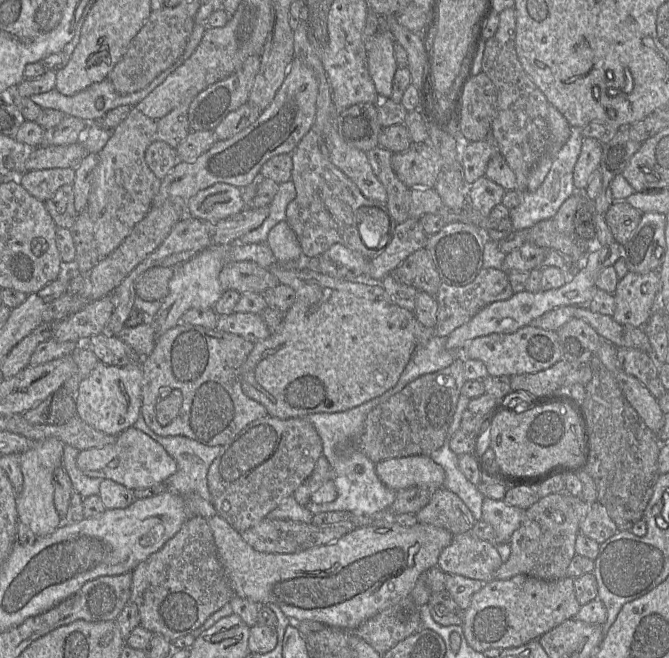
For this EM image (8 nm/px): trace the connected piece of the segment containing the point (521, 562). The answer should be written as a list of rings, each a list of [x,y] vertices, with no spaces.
[[[565,492],[540,498],[525,510],[520,526],[510,538],[510,557],[496,572],[496,579],[506,580],[523,574],[542,580],[557,580],[567,576],[567,568],[575,555],[579,523],[574,506]]]

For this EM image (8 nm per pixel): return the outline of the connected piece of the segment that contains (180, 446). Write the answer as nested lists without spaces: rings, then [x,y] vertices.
[[[141,414],[134,423],[133,427],[149,435],[153,440],[159,443],[176,461],[176,472],[169,476],[162,483],[166,484],[170,490],[180,495],[193,493],[198,494],[208,502],[211,501],[211,494],[209,492],[207,483],[207,474],[211,463],[222,452],[223,446],[208,446],[185,436],[159,436],[146,425]]]

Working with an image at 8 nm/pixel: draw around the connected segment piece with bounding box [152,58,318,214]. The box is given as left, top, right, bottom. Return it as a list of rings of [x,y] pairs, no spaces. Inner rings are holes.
[[[294,58],[291,65],[289,66],[286,77],[280,86],[279,90],[277,91],[273,101],[267,106],[267,108],[261,113],[261,115],[258,117],[258,119],[249,127],[246,129],[242,130],[238,134],[234,135],[233,137],[222,140],[222,141],[217,141],[207,152],[203,153],[196,159],[189,161],[189,162],[183,162],[179,161],[177,164],[171,169],[171,171],[161,180],[160,188],[155,197],[153,198],[152,201],[152,206],[159,206],[163,204],[166,200],[170,198],[175,198],[175,197],[180,197],[184,200],[185,202],[185,214],[186,214],[186,203],[187,201],[194,196],[197,192],[204,190],[214,184],[217,183],[225,183],[232,185],[237,188],[244,188],[245,186],[249,185],[252,183],[255,178],[258,176],[261,167],[272,157],[277,156],[279,154],[291,154],[294,149],[296,148],[297,144],[301,141],[301,139],[305,136],[306,133],[313,127],[314,121],[315,121],[315,115],[316,115],[316,100],[317,100],[317,95],[318,95],[318,81],[314,75],[314,72],[306,66],[301,60]]]

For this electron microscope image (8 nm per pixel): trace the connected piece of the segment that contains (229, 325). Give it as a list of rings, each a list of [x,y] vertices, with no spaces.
[[[237,313],[220,315],[216,330],[241,336],[252,343],[267,339],[271,333],[261,314]]]

